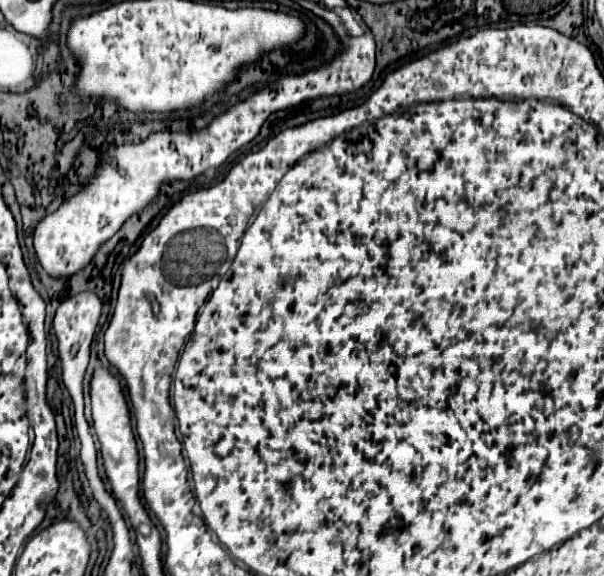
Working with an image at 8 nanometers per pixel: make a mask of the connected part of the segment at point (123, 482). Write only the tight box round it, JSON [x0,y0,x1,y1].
[90,367,150,521]

